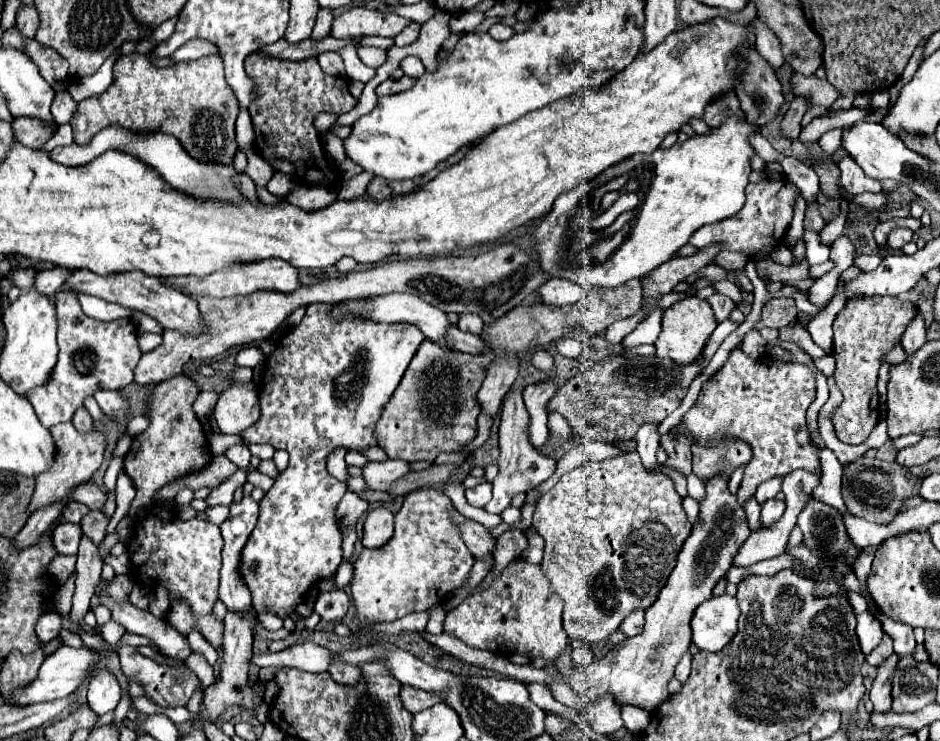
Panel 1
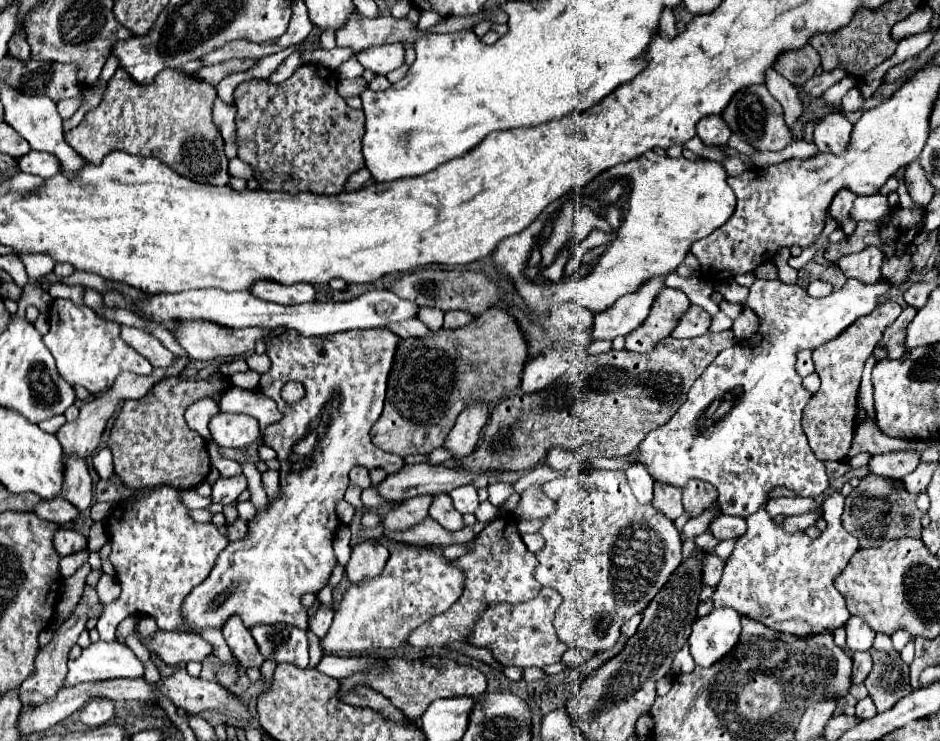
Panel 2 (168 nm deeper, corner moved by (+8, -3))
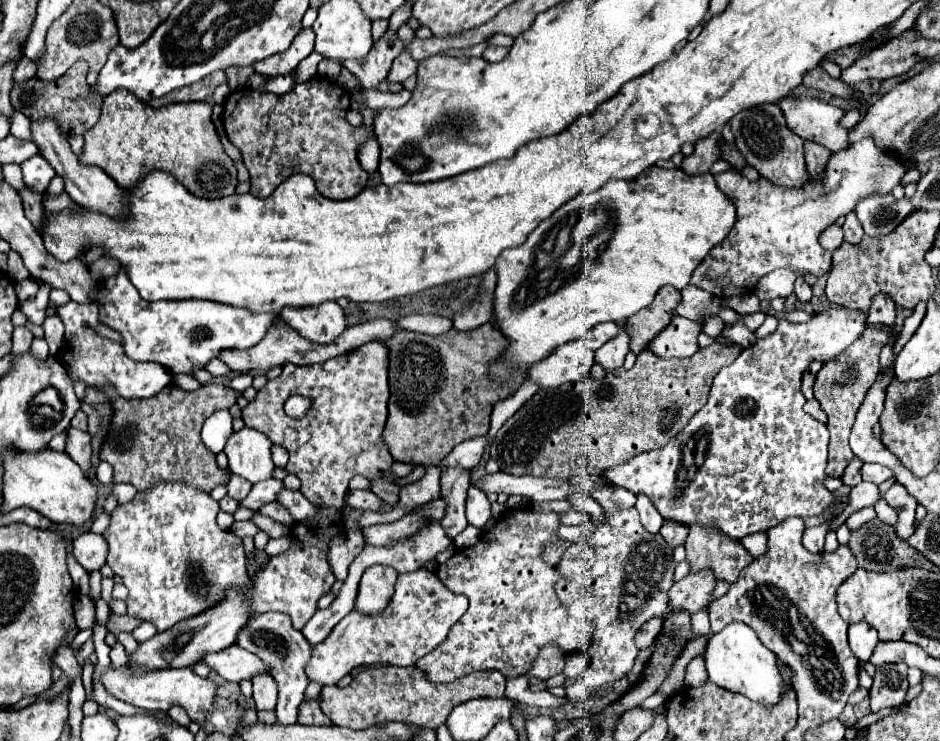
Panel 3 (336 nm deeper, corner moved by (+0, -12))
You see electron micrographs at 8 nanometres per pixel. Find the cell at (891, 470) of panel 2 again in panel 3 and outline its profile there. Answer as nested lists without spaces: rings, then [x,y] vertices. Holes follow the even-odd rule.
[[[866,463],[866,465],[862,467],[862,479],[864,479],[864,481],[872,481],[872,483],[880,485],[880,483],[888,481],[890,477],[894,477],[894,473],[892,473],[888,467],[884,467],[884,465]]]

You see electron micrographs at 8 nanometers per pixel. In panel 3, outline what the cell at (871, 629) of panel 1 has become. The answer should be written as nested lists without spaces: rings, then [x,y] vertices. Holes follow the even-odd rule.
[[[856,623],[850,625],[848,629],[848,641],[850,641],[850,649],[852,653],[860,659],[860,661],[868,661],[876,649],[876,645],[880,643],[876,629],[870,627],[868,623]]]

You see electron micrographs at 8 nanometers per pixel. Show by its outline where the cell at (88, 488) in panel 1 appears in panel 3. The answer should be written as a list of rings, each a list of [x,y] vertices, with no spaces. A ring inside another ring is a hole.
[[[74,427],[68,429],[68,443],[66,443],[66,453],[80,465],[80,469],[88,475],[92,469],[90,457],[92,457],[92,447],[90,447],[90,435],[84,431],[76,431]]]

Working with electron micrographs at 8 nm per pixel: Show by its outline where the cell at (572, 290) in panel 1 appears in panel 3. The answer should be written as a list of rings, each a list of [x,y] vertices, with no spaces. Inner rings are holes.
[[[602,323],[602,325],[598,325],[598,327],[594,329],[594,345],[600,347],[604,341],[608,341],[610,337],[614,337],[614,333],[616,333],[614,323]]]

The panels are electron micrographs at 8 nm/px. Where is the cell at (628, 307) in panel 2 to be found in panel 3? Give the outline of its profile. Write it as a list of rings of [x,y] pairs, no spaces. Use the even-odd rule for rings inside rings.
[[[626,323],[618,325],[618,333],[616,337],[612,337],[610,341],[606,341],[600,349],[596,349],[596,361],[606,369],[606,371],[614,371],[616,367],[622,367],[626,353],[630,351],[630,333]]]

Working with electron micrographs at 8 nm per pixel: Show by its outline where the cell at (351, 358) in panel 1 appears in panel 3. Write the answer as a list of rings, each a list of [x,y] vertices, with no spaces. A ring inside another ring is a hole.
[[[372,341],[356,351],[328,359],[322,365],[284,363],[282,373],[258,391],[256,399],[242,411],[242,419],[248,427],[262,431],[274,445],[290,453],[286,471],[300,479],[300,493],[316,507],[316,515],[292,525],[290,547],[270,557],[268,563],[256,571],[250,587],[228,589],[224,599],[214,607],[190,619],[182,619],[176,627],[140,643],[140,649],[130,655],[132,663],[148,669],[192,667],[206,653],[234,645],[236,635],[248,621],[266,611],[290,615],[296,629],[302,629],[310,621],[318,609],[318,599],[326,595],[336,581],[328,563],[328,549],[330,541],[344,531],[340,513],[348,495],[348,481],[354,475],[364,475],[370,481],[380,477],[392,483],[398,481],[392,473],[394,459],[380,441],[388,419],[388,361],[388,347],[382,341]],[[290,395],[306,395],[312,399],[312,409],[304,419],[290,419],[284,413],[284,403]]]

